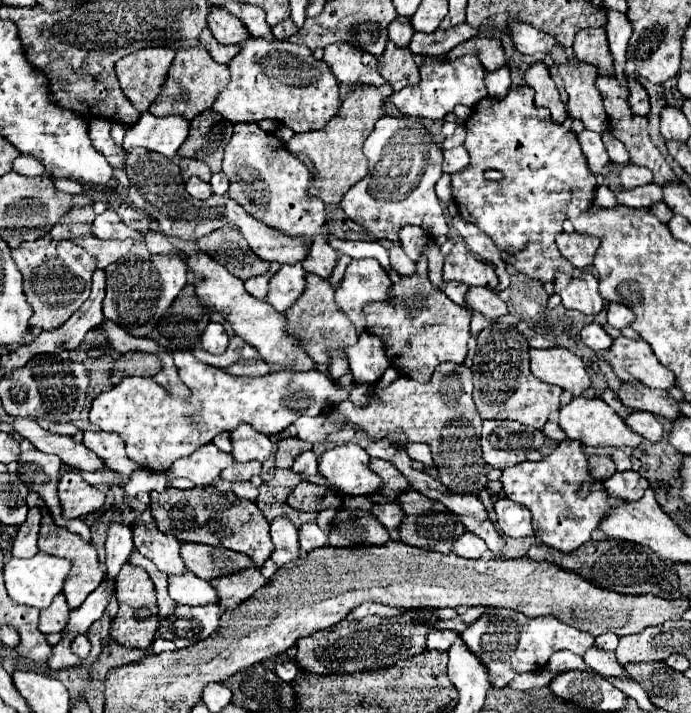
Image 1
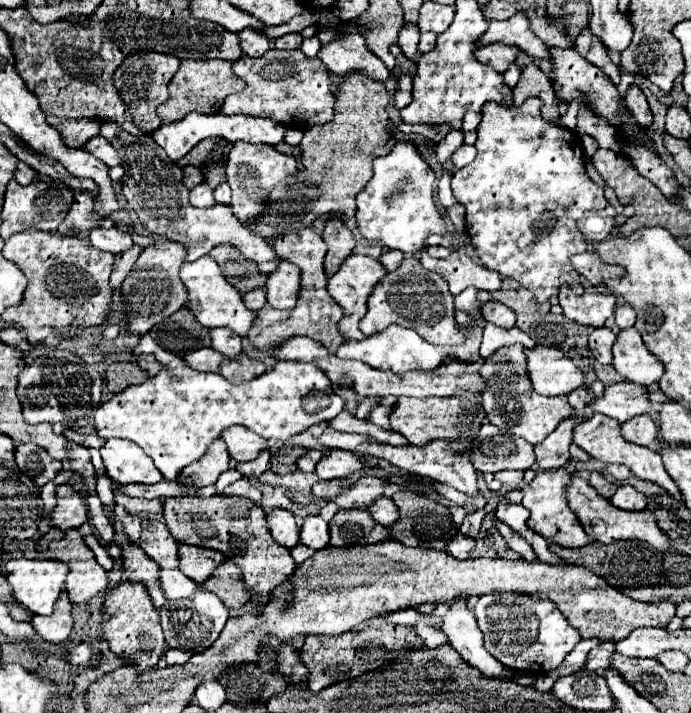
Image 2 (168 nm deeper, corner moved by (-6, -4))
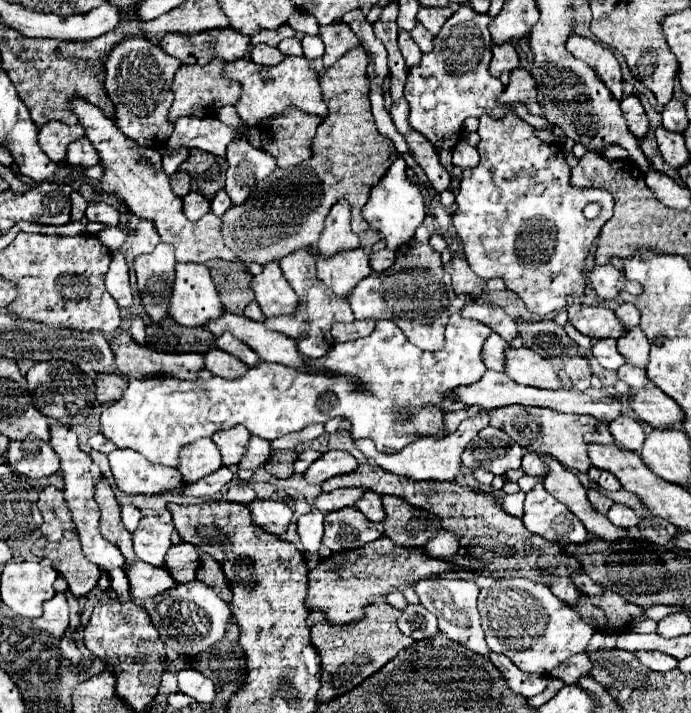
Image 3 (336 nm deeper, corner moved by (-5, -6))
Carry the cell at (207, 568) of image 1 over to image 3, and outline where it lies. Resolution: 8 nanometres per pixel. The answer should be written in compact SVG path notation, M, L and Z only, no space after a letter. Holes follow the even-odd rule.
M193 544L171 546L165 560L163 560L163 568L167 568L167 572L175 578L175 582L193 580L197 568L199 568L197 548Z

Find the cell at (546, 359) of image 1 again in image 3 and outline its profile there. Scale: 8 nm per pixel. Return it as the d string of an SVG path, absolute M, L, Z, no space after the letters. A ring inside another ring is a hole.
M507 348L505 350L505 368L507 376L523 386L549 388L557 390L561 380L551 368L551 362L541 358L531 348Z

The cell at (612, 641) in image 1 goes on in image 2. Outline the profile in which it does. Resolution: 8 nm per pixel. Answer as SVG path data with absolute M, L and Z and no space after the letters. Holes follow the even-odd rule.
M602 642L598 646L594 646L594 650L588 654L586 660L586 668L588 670L604 670L612 664L612 654L616 652L614 642Z

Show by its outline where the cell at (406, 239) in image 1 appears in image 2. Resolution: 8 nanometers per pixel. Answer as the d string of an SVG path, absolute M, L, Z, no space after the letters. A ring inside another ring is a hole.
M424 246L420 254L420 264L430 272L440 274L450 284L450 292L454 296L468 286L494 292L494 290L500 290L500 284L502 284L500 274L476 264L462 250L454 250L446 260L436 260L428 254L428 246Z

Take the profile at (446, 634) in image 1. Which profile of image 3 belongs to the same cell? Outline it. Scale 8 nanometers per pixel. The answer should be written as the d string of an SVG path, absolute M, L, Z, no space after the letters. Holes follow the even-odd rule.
M417 604L417 606L407 606L407 608L401 612L401 616L399 616L399 620L397 620L397 626L399 626L399 630L401 630L403 634L411 636L413 640L431 638L431 636L435 636L435 634L439 632L435 616L433 616L427 608L423 608L421 604Z

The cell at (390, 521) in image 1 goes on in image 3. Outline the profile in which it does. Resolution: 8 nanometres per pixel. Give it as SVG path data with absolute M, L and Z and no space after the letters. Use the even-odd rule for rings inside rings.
M365 490L363 498L359 502L355 502L355 508L361 510L367 520L383 522L383 504L381 504L381 496L377 492Z

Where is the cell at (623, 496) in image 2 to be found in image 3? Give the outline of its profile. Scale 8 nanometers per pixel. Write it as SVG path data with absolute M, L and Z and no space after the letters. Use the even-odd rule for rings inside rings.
M613 504L609 514L607 514L607 518L619 528L633 528L633 526L637 526L635 512L631 508L627 508L627 506L621 506L621 504Z

